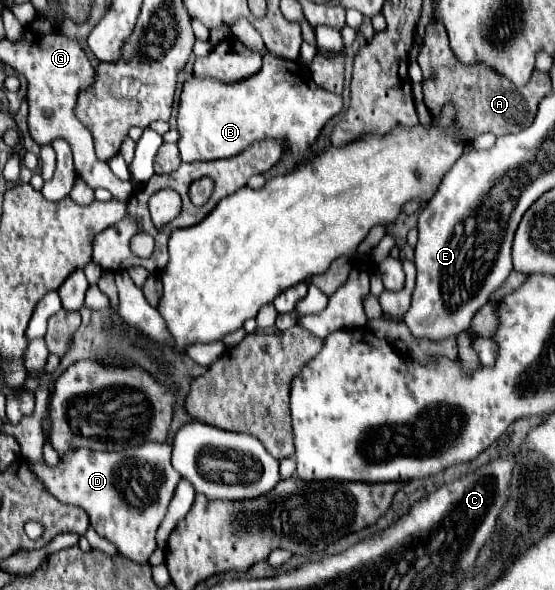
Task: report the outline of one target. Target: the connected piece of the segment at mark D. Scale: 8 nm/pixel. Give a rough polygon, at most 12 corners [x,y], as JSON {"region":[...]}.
{"region":[[171,446],[79,448],[31,470],[149,562],[181,476]]}

